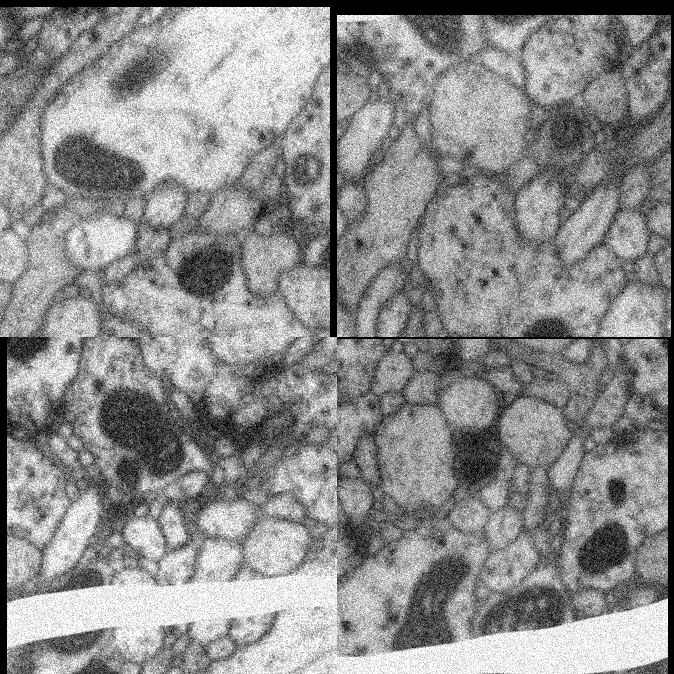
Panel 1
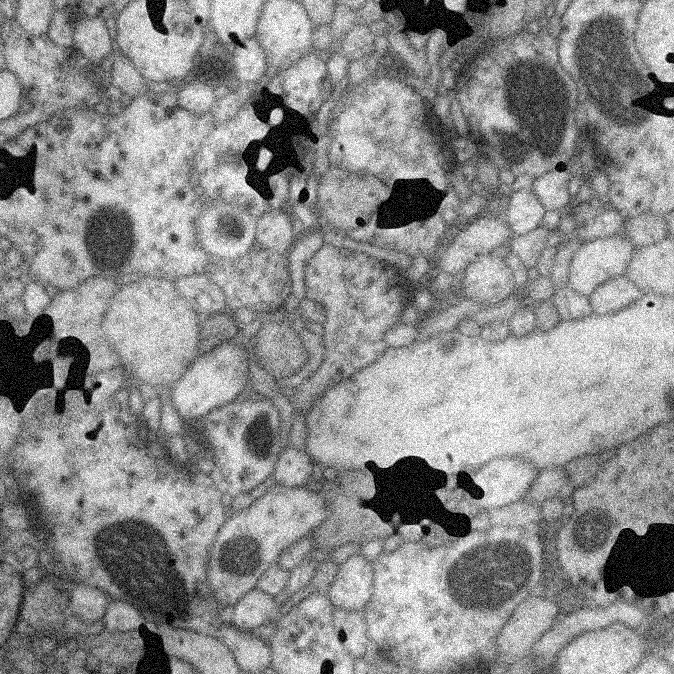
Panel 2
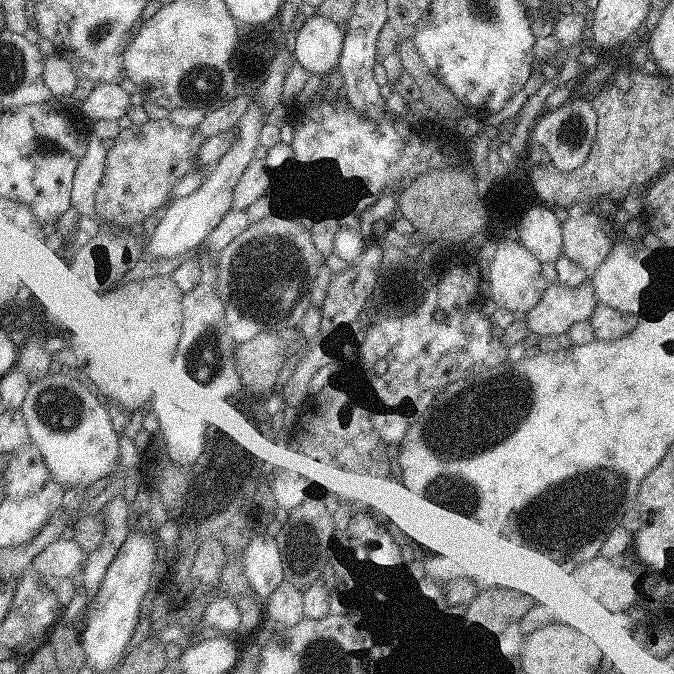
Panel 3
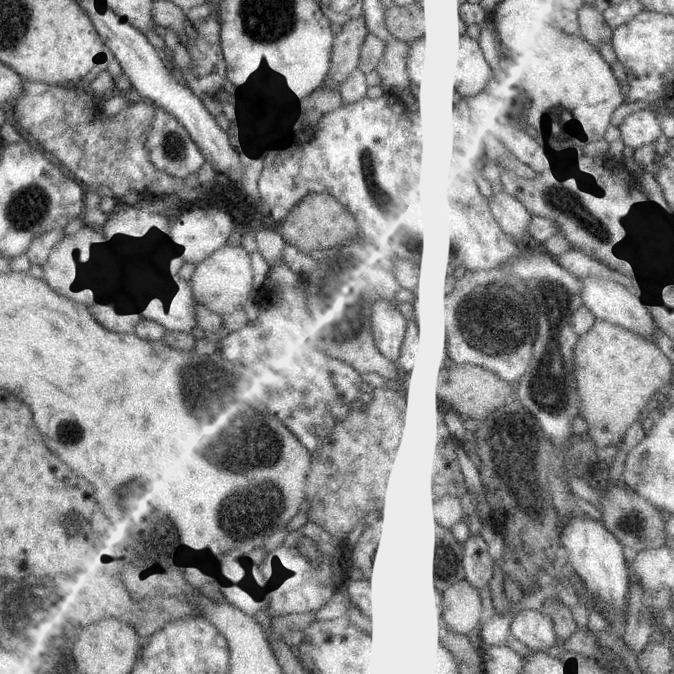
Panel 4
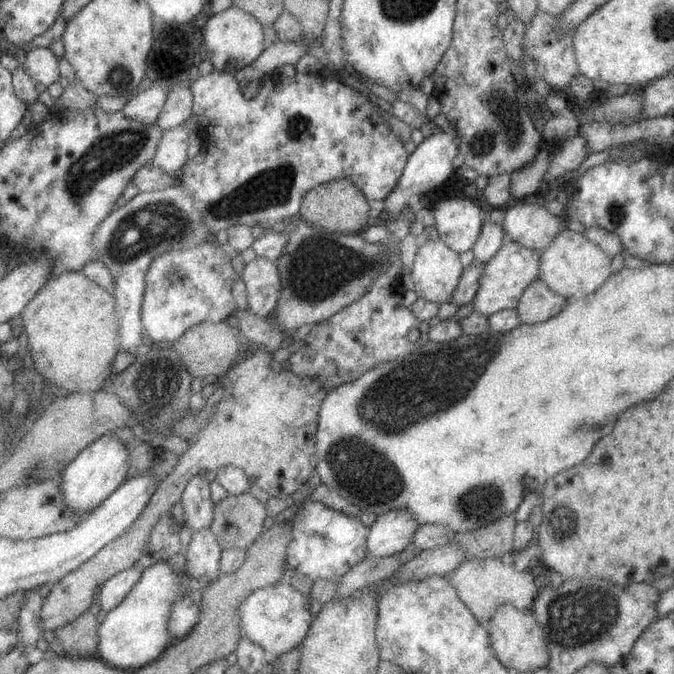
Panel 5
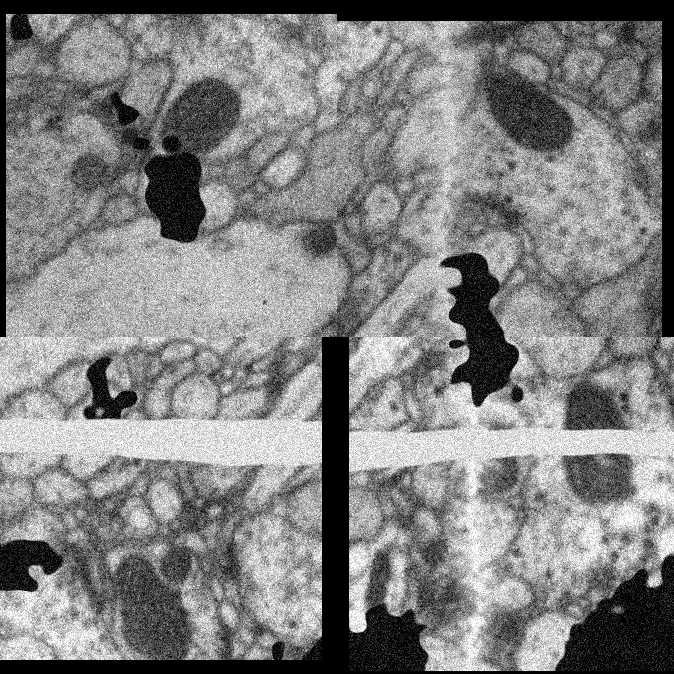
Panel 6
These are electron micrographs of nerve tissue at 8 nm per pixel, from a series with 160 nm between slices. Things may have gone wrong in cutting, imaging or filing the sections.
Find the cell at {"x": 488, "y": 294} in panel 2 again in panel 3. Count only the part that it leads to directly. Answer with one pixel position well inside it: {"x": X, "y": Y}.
{"x": 517, "y": 282}

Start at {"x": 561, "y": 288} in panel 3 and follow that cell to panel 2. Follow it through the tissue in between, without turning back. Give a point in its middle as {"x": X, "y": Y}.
{"x": 597, "y": 260}

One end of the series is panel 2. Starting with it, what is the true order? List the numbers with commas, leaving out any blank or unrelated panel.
2, 6, 1, 5, 4, 3

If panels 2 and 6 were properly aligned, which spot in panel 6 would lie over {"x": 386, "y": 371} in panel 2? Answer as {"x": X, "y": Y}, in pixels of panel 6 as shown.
{"x": 305, "y": 329}

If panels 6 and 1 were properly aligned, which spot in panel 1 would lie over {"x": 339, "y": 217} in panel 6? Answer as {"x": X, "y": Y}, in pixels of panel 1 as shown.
{"x": 40, "y": 202}

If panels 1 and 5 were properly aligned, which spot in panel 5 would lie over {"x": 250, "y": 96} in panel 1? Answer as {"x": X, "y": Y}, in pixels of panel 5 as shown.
{"x": 529, "y": 438}

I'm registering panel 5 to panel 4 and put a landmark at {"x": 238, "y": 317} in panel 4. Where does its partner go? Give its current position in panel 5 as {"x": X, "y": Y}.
{"x": 413, "y": 304}

